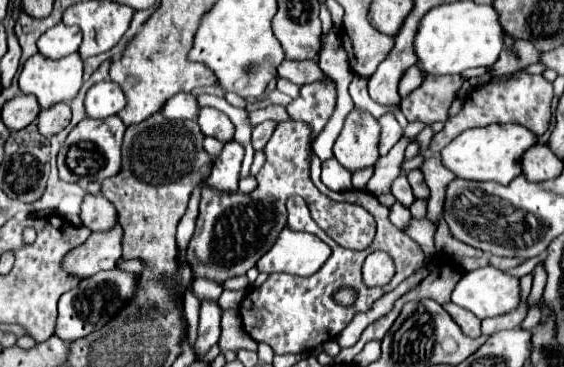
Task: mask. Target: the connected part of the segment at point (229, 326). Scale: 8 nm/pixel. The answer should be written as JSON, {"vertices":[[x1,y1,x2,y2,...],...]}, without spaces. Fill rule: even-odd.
{"vertices":[[223,310,221,314,221,338,219,338,221,350,237,350,237,348,247,348,247,350,257,350,258,344,253,338,247,338,241,330,241,318,239,312,235,310]]}

